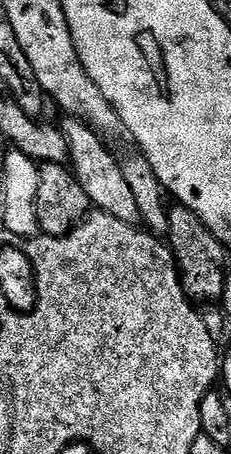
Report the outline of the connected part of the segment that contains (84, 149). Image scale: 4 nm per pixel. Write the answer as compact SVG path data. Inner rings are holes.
M67 117L62 121L64 123L61 123L61 130L67 142L69 166L74 171L77 181L81 181L81 189L89 193L92 208L117 217L117 221L138 224L140 215L137 200L125 181L122 162L119 159L115 160L114 153L103 144L104 136L82 119Z

